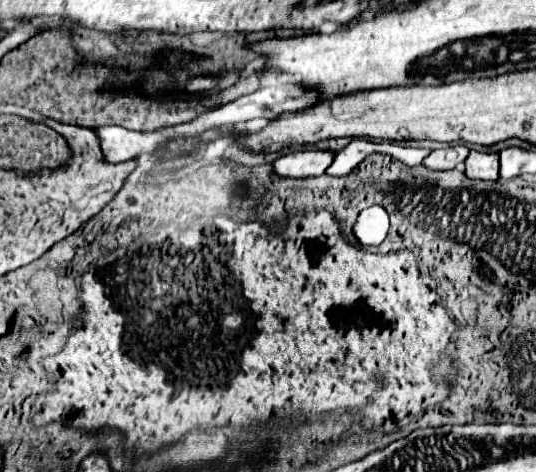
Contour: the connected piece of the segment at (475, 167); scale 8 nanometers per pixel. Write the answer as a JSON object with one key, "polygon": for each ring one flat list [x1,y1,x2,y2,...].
{"polygon":[[471,150,465,160,465,174,473,180,497,180,499,178,499,156,497,154,483,154]]}

